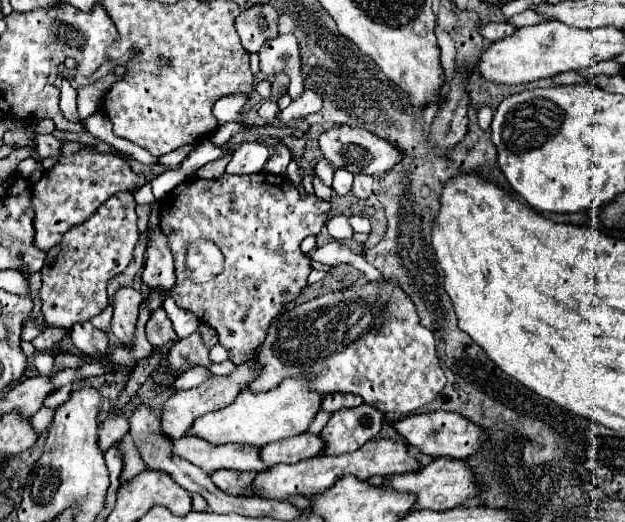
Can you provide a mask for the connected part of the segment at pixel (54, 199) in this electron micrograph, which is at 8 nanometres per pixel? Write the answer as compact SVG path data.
M38 134L34 136L34 142L40 158L60 156L58 164L52 170L44 172L42 180L34 184L30 198L34 210L34 246L42 252L48 252L52 246L56 246L72 226L84 222L94 212L94 208L108 200L108 196L116 192L130 192L142 188L148 182L148 178L144 174L134 172L122 156L110 152L100 154L90 148L80 150L72 156L62 156L62 140L54 138L52 134Z

